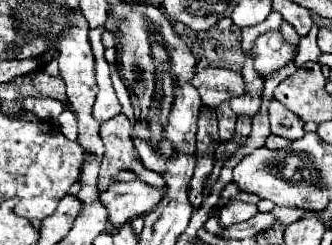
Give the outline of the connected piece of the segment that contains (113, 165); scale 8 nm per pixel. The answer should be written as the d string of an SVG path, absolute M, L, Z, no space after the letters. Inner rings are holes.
M117 114L115 118L103 122L99 132L101 132L99 136L105 147L101 170L99 170L99 192L107 190L113 174L117 174L121 168L127 168L127 170L136 172L143 182L162 190L166 195L167 186L162 175L143 168L141 160L137 158L137 152L135 152L131 139L131 124L127 116Z

